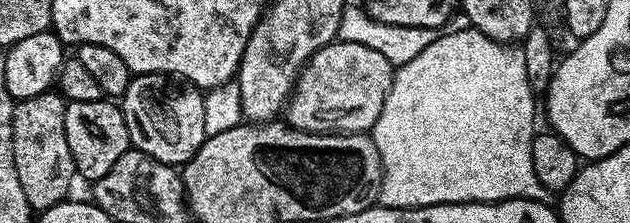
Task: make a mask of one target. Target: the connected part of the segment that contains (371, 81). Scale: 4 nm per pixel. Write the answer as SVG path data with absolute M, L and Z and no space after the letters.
M334 40L315 52L297 76L287 103L288 125L312 134L363 134L372 131L387 100L395 67L363 44Z

